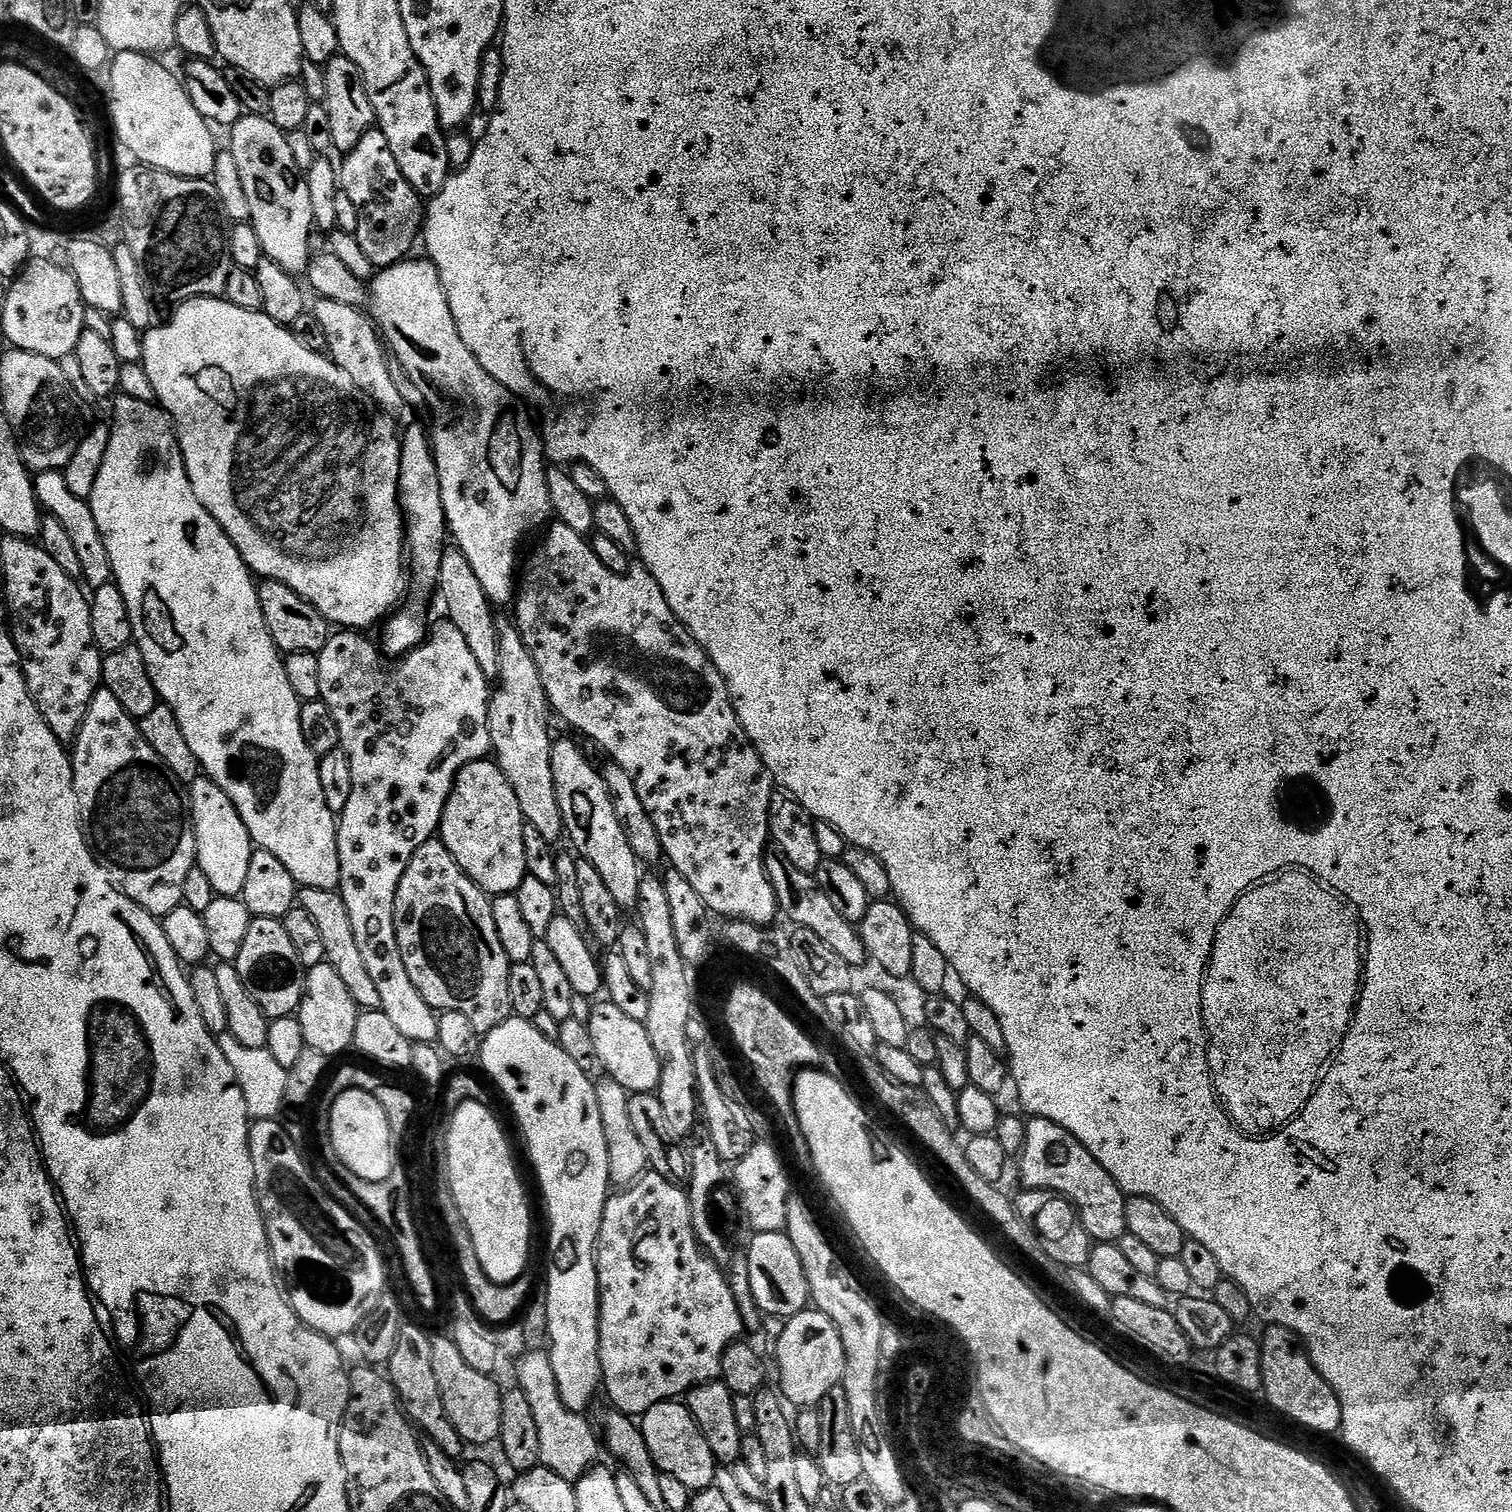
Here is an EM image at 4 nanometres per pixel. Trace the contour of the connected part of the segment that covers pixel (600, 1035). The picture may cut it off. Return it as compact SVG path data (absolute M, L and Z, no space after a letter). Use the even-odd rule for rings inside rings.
M610 1002L599 1003L593 1003L587 1025L598 1050L598 1058L602 1058L607 1079L618 1082L618 1086L622 1086L630 1094L655 1093L660 1084L660 1063L658 1054L654 1054L654 1045L650 1043L650 1034L644 1022L634 1022L634 1018L630 1018Z

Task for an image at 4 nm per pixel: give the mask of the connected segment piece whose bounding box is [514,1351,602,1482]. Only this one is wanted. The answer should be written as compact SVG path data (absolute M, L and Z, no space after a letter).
M526 1351L515 1361L516 1380L519 1391L526 1394L530 1401L530 1410L534 1410L534 1422L538 1422L538 1446L540 1464L554 1470L558 1478L573 1482L587 1475L589 1469L597 1463L596 1455L602 1452L598 1432L588 1425L588 1416L570 1410L558 1394L558 1381L554 1378L554 1366L550 1366L547 1351Z

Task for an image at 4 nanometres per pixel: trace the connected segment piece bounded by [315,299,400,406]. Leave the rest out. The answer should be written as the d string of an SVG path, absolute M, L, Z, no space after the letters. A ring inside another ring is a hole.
M317 299L315 303L316 324L320 327L325 342L328 343L327 355L332 357L332 361L339 368L346 370L346 374L350 374L354 386L358 386L358 390L367 394L370 399L377 402L389 400L394 406L399 405L400 395L394 387L394 381L390 379L389 357L373 321L365 313L364 317L360 313L361 309L354 304L321 299Z

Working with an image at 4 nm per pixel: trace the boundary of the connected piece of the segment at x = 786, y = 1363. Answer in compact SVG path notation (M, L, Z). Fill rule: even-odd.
M805 1310L787 1317L783 1324L784 1329L776 1340L776 1364L780 1367L778 1388L789 1405L797 1404L797 1409L808 1410L819 1405L820 1401L826 1398L826 1394L830 1394L830 1390L834 1390L843 1381L844 1351L840 1331L838 1326L834 1326L834 1322L830 1322L830 1318L826 1318L826 1314L815 1310Z

